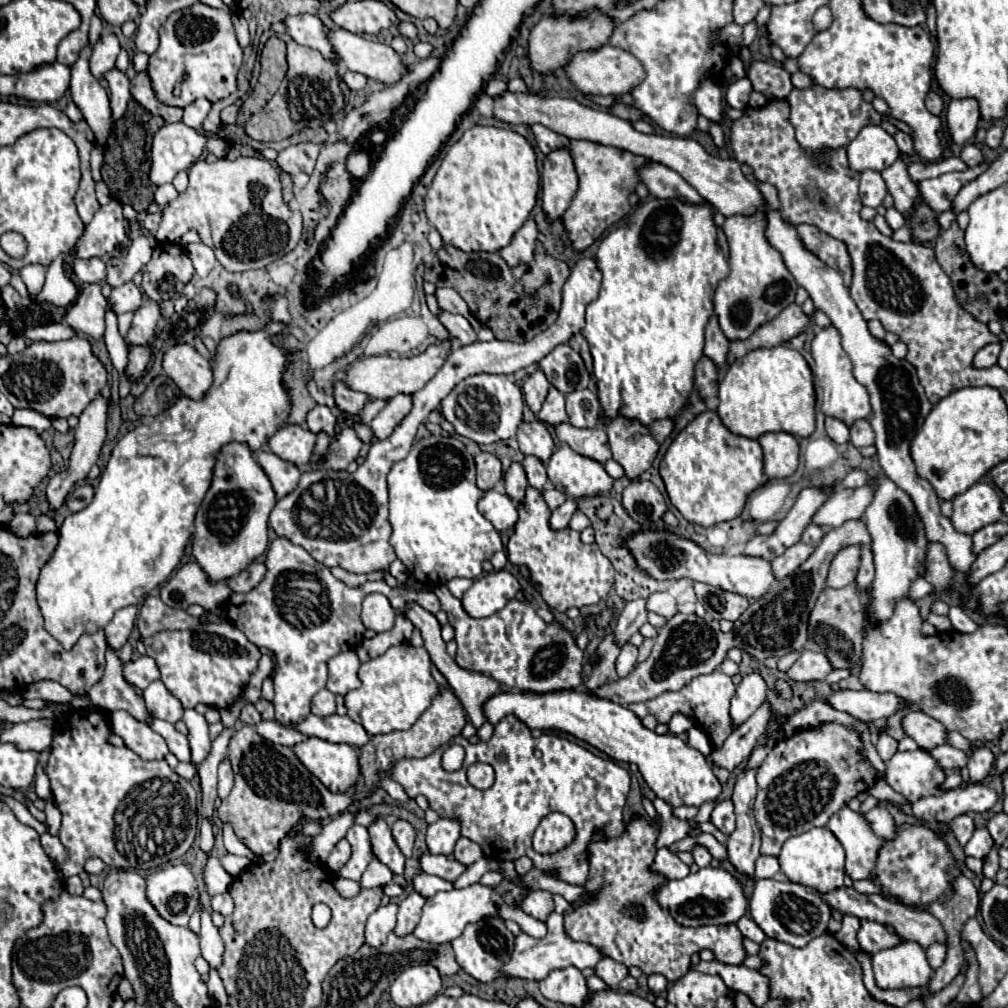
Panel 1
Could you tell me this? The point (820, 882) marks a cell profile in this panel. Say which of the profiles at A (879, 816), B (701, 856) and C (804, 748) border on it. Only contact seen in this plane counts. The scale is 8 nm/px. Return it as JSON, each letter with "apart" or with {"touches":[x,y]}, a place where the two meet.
{"A":"apart","B":"apart","C":{"touches":[798,834]}}

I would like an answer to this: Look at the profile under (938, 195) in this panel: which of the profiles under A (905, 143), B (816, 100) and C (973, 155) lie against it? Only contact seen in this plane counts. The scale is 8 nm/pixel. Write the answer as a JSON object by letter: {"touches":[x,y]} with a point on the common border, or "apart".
{"A":"apart","B":"apart","C":{"touches":[976,164]}}

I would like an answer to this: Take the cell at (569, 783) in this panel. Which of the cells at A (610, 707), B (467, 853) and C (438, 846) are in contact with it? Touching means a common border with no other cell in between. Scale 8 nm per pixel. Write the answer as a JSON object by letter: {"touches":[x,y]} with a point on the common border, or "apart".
{"A":{"touches":[517,718]},"B":{"touches":[475,842]},"C":{"touches":[453,820]}}

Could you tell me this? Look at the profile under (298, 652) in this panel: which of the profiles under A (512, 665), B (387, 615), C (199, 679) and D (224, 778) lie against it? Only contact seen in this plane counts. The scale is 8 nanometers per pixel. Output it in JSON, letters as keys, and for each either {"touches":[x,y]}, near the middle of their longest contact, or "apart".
{"A":{"touches":[437,598]},"B":{"touches":[370,594]},"C":{"touches":[242,632]},"D":"apart"}

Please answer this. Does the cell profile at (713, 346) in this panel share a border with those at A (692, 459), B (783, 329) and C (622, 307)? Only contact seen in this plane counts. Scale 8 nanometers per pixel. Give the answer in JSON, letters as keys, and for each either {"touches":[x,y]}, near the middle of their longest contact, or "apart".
{"A":"apart","B":{"touches":[727,353]},"C":{"touches":[704,335]}}

